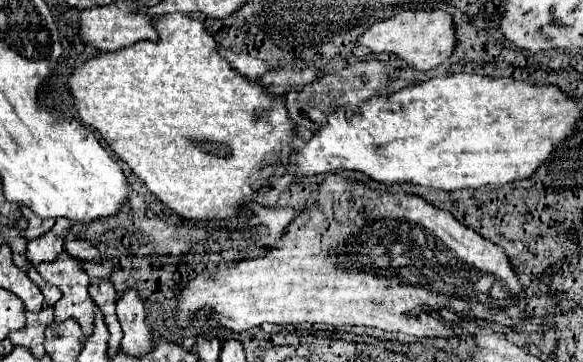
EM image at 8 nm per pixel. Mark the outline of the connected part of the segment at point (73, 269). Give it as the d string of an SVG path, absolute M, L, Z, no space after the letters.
M61 252L51 262L43 262L35 266L37 272L49 284L55 284L63 296L55 304L55 322L63 322L67 318L75 318L83 328L83 340L93 334L93 300L89 296L89 276L81 268L81 260Z

